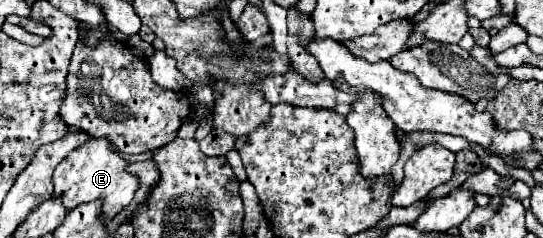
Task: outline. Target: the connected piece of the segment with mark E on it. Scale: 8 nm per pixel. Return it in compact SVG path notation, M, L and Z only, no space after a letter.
M90 138L54 170L54 198L62 200L66 212L82 202L102 200L102 220L110 222L124 206L132 202L138 188L138 178L126 172L126 164L128 162L114 152L114 146L106 138Z

